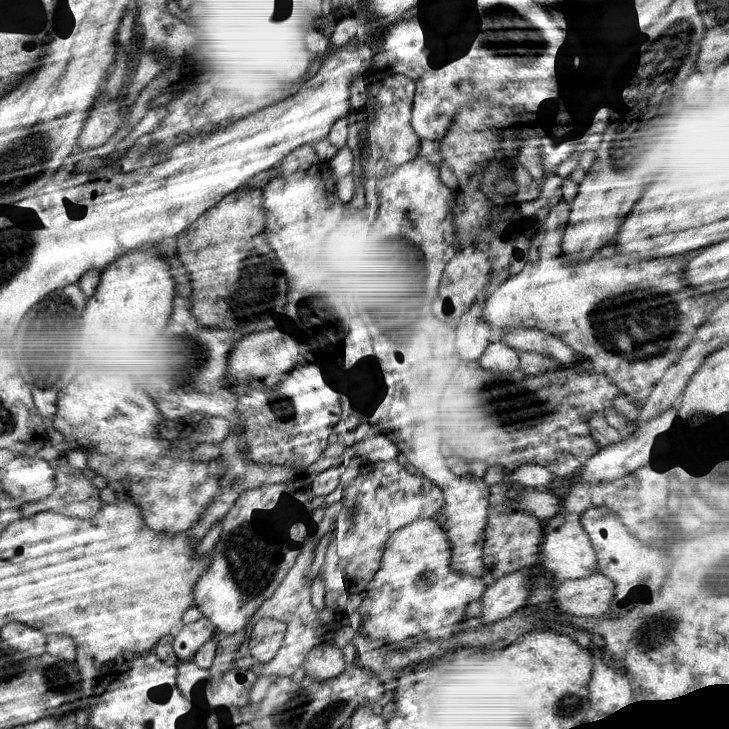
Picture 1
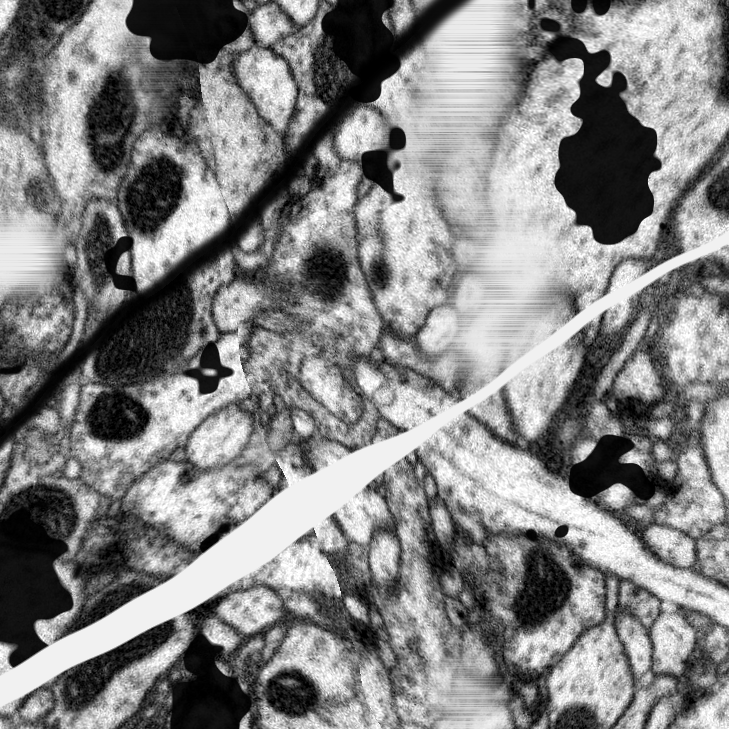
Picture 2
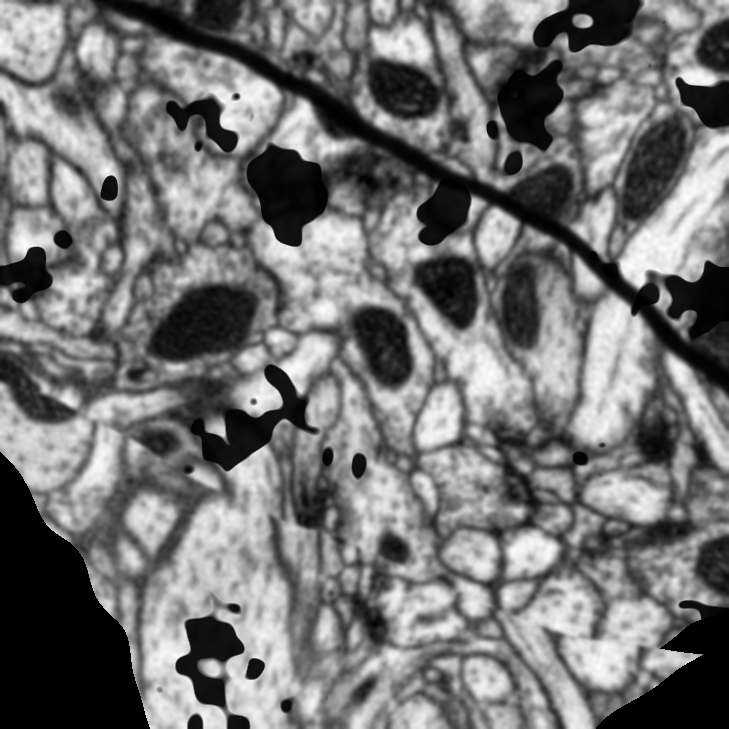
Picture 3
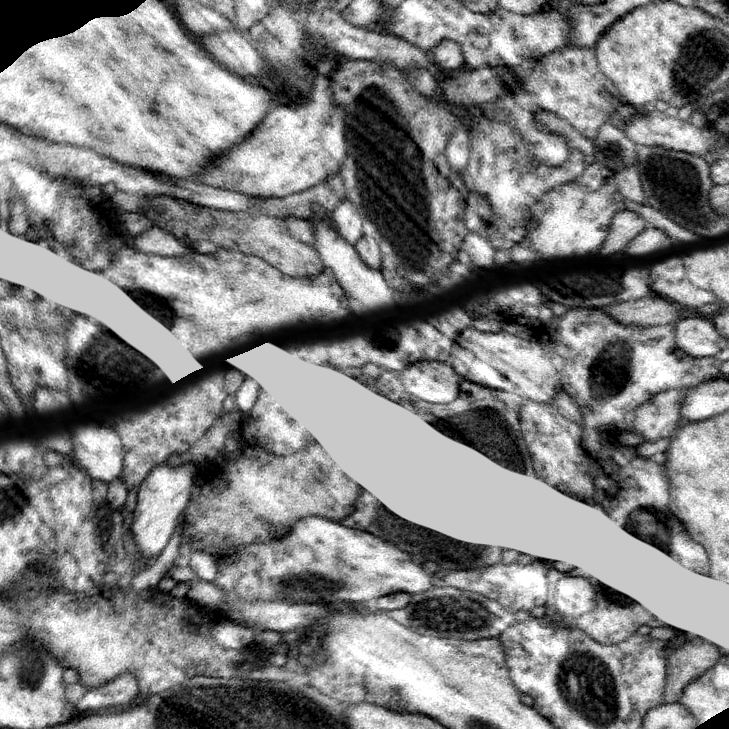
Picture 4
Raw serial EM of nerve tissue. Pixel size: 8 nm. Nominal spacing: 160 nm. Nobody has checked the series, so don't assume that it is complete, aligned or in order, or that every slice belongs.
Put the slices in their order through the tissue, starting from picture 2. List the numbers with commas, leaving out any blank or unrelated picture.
2, 4, 3, 1

